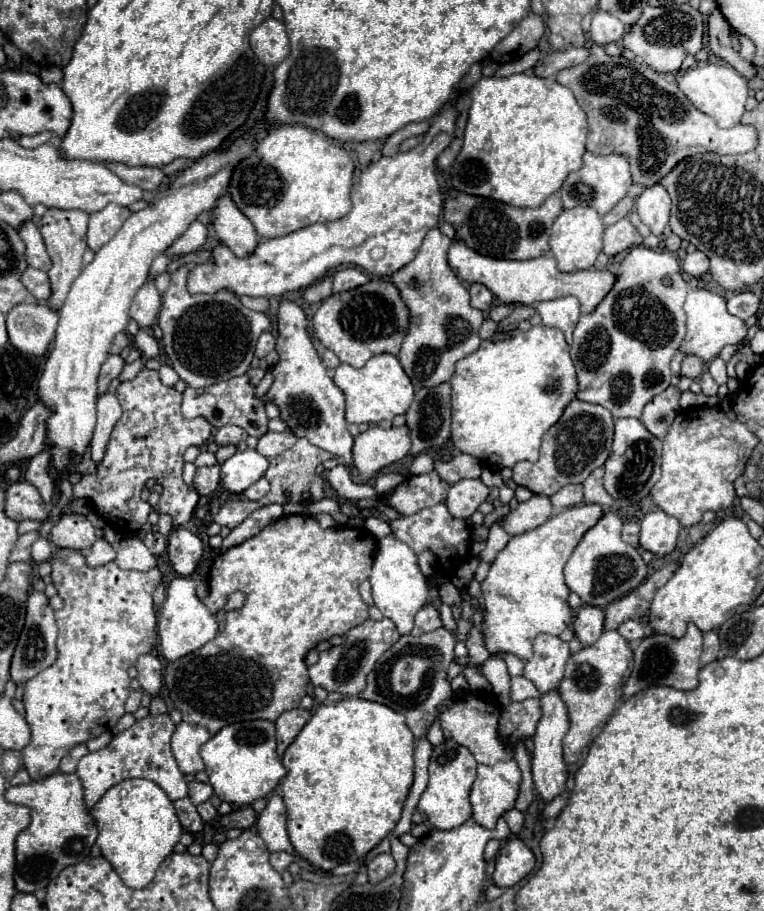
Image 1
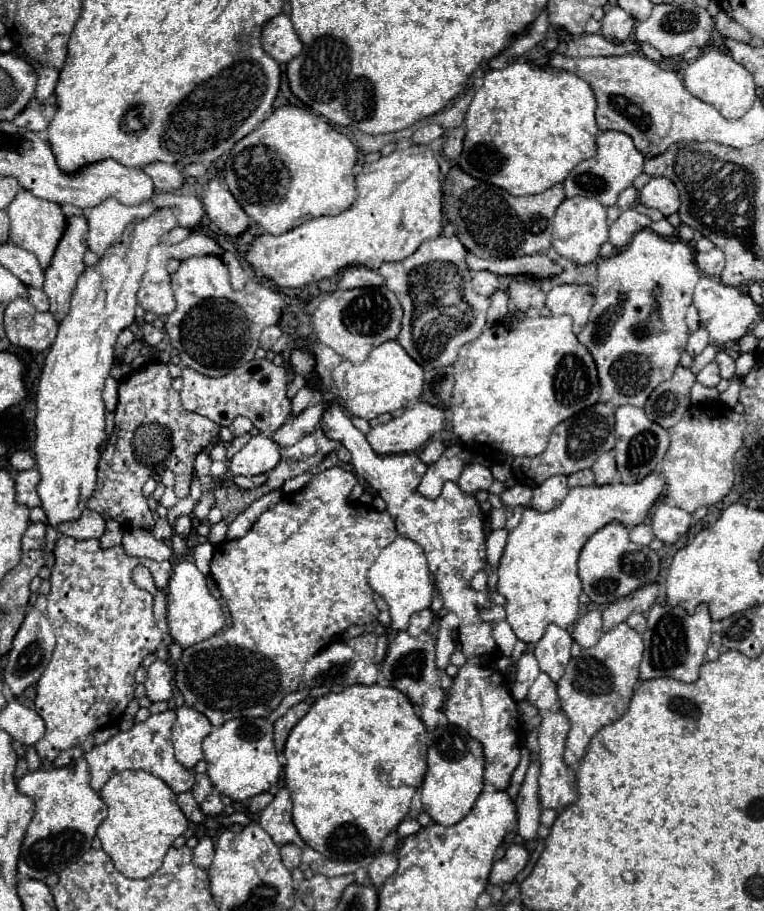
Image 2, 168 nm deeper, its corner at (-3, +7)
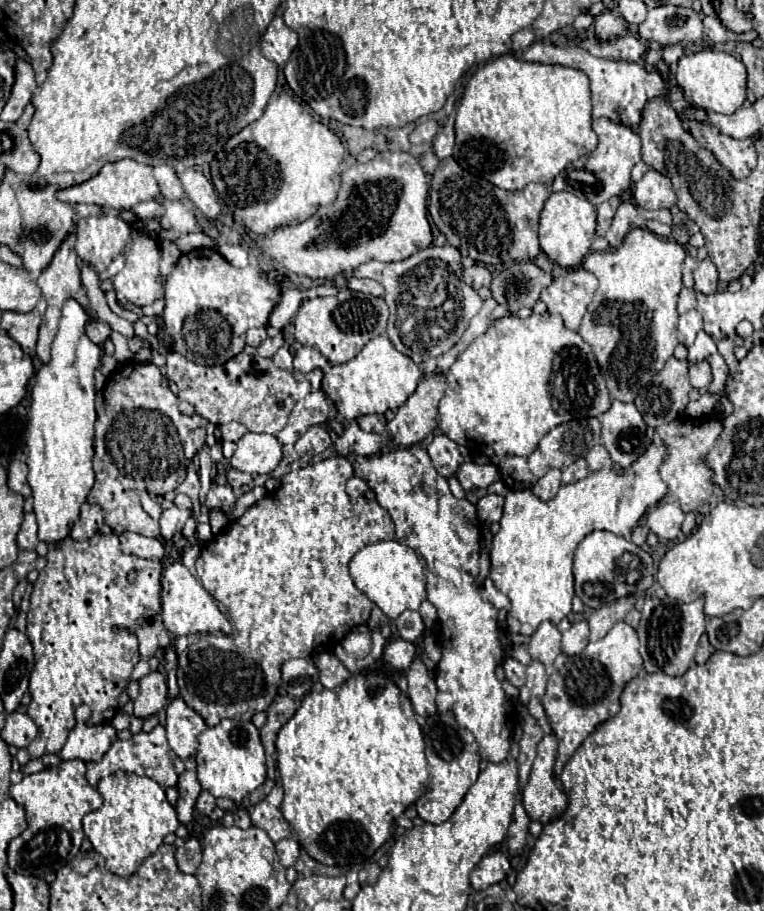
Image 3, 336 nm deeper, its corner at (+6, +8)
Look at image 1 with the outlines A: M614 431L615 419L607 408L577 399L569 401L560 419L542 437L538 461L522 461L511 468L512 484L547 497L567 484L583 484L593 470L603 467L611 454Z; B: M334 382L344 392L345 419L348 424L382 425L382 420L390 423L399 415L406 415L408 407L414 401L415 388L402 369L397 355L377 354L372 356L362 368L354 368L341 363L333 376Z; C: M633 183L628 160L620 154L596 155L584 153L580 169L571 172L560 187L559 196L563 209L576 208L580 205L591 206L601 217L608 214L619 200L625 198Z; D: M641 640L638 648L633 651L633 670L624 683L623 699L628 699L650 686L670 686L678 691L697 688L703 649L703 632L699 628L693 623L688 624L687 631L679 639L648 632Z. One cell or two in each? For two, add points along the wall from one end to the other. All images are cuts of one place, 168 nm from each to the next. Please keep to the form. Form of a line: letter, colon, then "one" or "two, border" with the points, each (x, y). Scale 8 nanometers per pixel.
A: one
B: one
C: one
D: one

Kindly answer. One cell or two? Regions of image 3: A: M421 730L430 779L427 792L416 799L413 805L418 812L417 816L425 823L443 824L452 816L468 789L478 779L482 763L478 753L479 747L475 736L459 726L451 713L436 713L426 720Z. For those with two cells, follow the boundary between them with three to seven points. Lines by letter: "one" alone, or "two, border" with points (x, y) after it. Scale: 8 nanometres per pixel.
A: one

